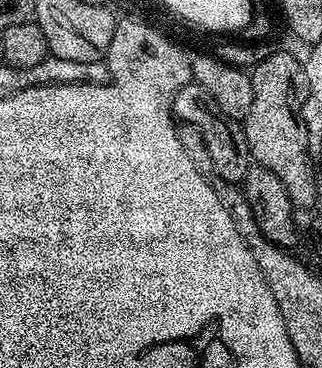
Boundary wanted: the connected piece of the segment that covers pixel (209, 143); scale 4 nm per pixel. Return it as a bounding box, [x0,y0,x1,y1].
[172,83,252,185]

